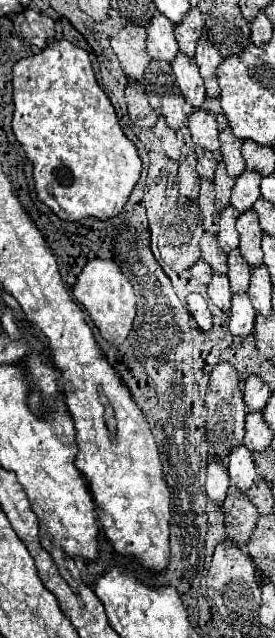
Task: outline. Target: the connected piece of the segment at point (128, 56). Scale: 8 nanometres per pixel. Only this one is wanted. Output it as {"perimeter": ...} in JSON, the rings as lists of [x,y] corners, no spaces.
{"perimeter":[[[126,25],[116,37],[112,37],[112,49],[118,55],[122,71],[132,81],[142,81],[150,63],[146,53],[146,31],[138,25]]]}

